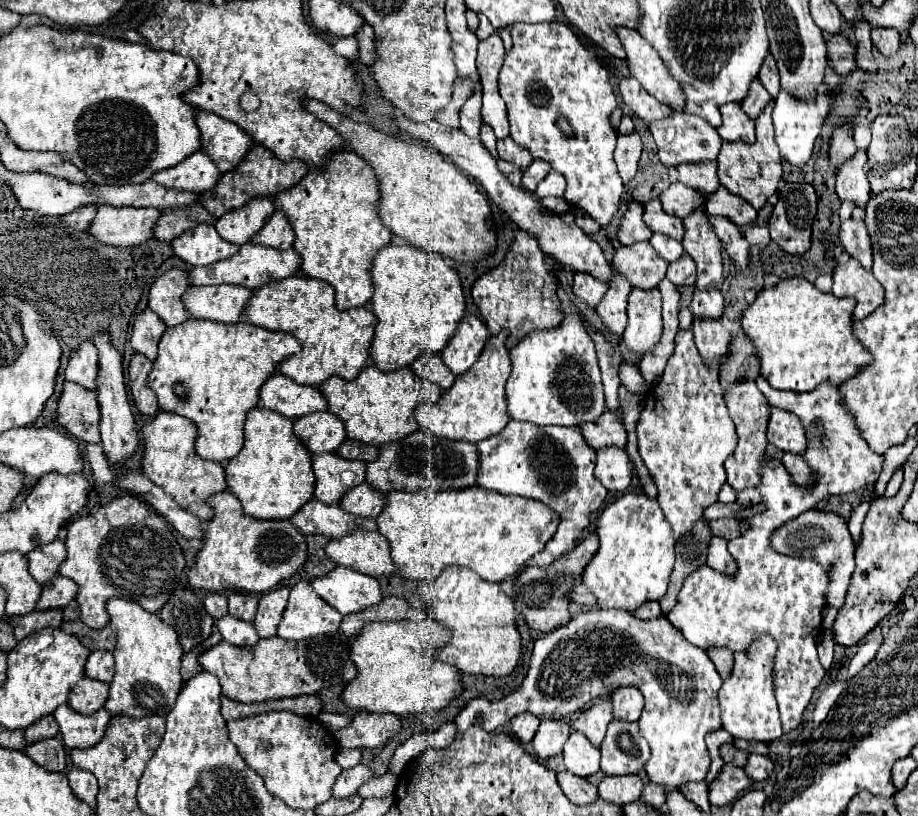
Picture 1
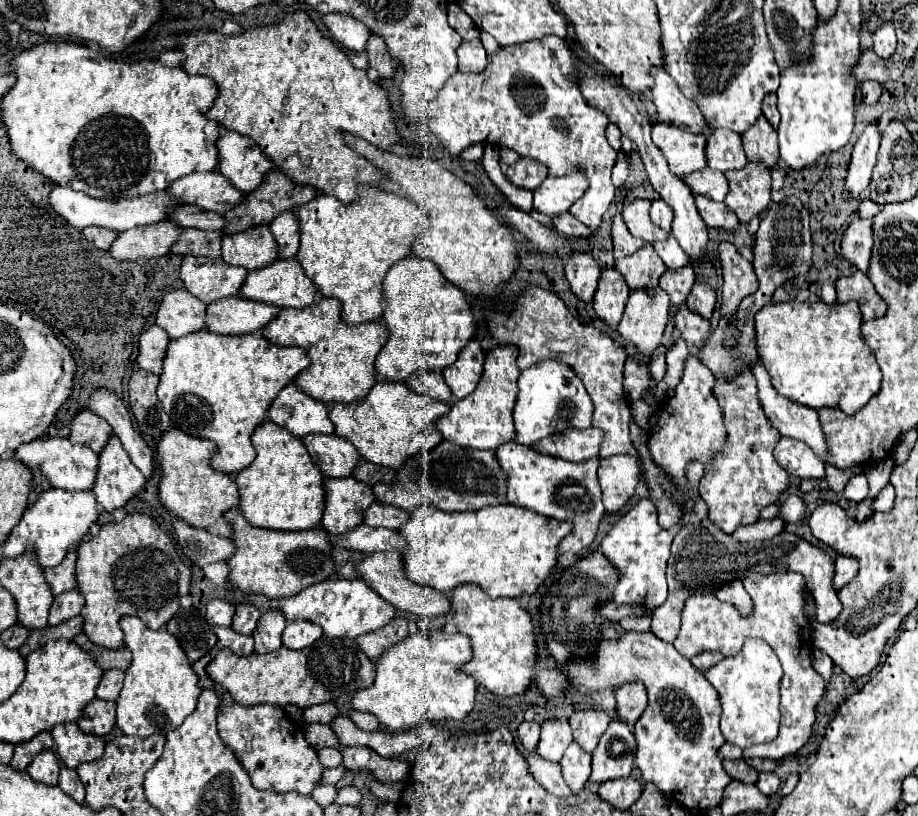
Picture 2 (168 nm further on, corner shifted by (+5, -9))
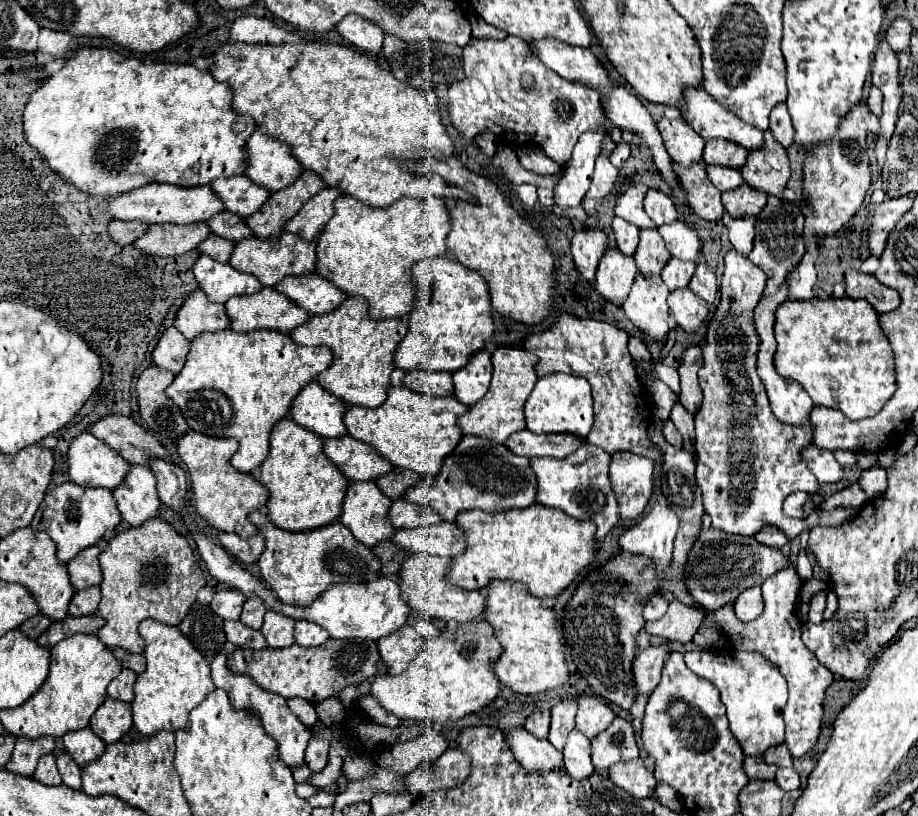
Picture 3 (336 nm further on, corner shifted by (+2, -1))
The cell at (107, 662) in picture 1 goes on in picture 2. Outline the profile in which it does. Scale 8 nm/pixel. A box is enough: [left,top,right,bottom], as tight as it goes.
[97,669,123,701]

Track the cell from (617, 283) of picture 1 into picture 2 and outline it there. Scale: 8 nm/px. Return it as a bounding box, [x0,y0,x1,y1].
[593,269,629,329]

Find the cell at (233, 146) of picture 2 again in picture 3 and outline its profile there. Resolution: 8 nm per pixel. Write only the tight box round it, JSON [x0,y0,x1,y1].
[246,131,302,191]

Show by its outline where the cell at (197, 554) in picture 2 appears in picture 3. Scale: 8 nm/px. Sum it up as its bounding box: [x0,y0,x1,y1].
[218,533,264,565]

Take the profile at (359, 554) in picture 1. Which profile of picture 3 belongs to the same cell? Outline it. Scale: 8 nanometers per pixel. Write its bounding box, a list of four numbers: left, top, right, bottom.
[400,553,484,623]

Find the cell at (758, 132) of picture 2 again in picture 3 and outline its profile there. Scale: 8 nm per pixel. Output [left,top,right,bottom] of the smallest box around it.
[742,131,790,199]

